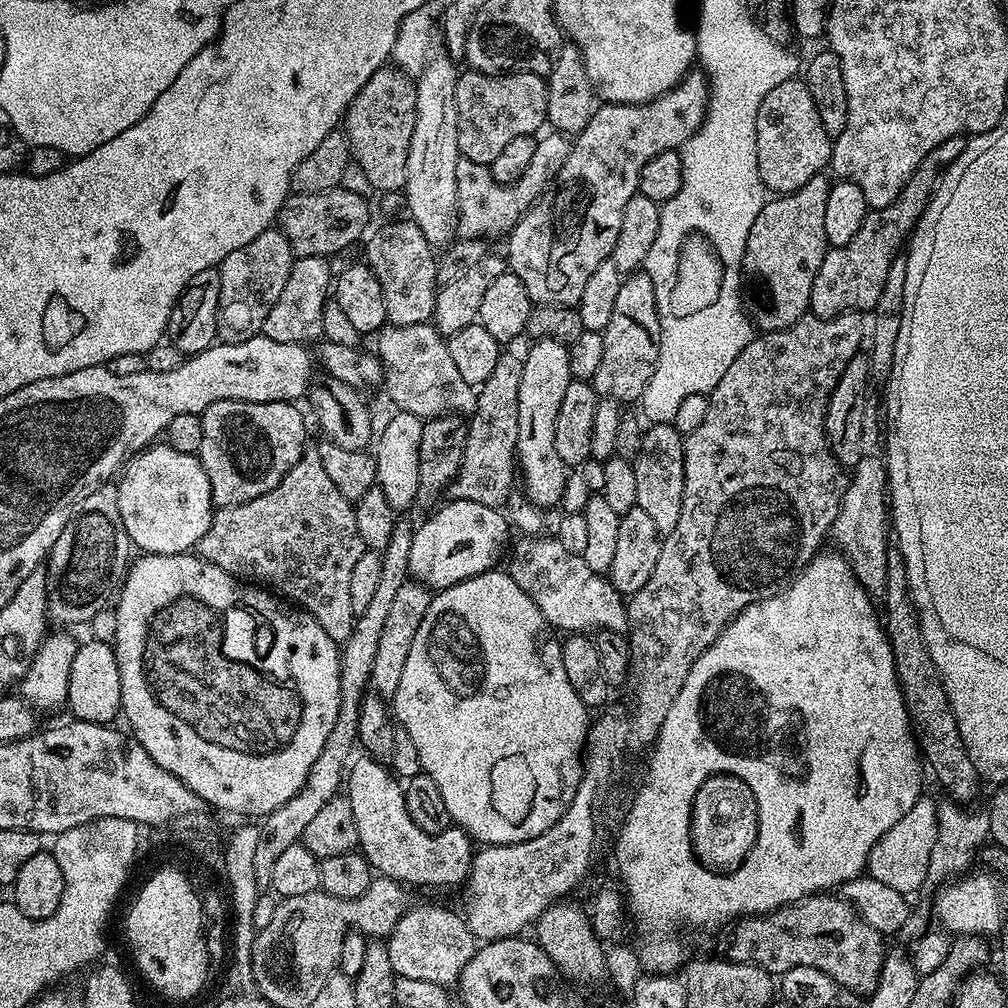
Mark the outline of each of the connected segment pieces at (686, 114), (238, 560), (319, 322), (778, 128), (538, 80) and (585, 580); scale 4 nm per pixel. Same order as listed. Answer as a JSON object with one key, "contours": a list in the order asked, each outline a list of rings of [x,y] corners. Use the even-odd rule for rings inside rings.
{"contours":[[[[689,70],[669,92],[663,92],[644,104],[604,102],[597,107],[587,126],[571,141],[570,154],[554,181],[557,192],[549,191],[541,196],[521,215],[520,221],[506,237],[507,267],[522,278],[522,286],[526,286],[526,294],[530,294],[533,305],[553,304],[563,308],[579,305],[582,289],[586,287],[590,274],[611,257],[614,242],[618,242],[622,214],[626,210],[626,202],[638,194],[642,166],[658,154],[680,149],[700,129],[707,109],[708,78],[700,70]]],[[[305,447],[302,458],[282,478],[282,482],[274,486],[274,490],[245,504],[216,508],[210,530],[202,534],[195,551],[203,560],[209,560],[214,566],[245,582],[259,581],[269,589],[277,588],[282,595],[292,599],[289,601],[293,605],[312,616],[314,622],[318,622],[318,626],[322,626],[322,630],[326,630],[328,637],[338,646],[343,646],[350,638],[357,617],[350,602],[350,577],[354,575],[354,565],[366,549],[358,534],[356,509],[346,506],[334,482],[326,478],[322,458],[318,458],[315,447]]],[[[301,256],[293,259],[290,278],[286,278],[286,286],[282,286],[282,294],[278,294],[278,302],[270,310],[264,323],[263,335],[274,342],[307,345],[308,340],[319,341],[324,335],[324,306],[330,299],[330,289],[334,284],[334,268],[323,256]]],[[[800,78],[774,86],[762,98],[762,106],[758,106],[756,141],[758,174],[765,189],[772,194],[796,192],[810,178],[821,175],[829,167],[834,143],[833,137],[826,134],[826,126],[822,126],[822,118],[818,118],[818,106],[814,106],[807,84]]],[[[475,70],[461,71],[456,78],[456,109],[458,110],[458,150],[463,159],[474,162],[475,164],[487,164],[489,166],[494,162],[494,158],[498,158],[498,154],[510,142],[514,142],[514,138],[522,138],[523,136],[536,136],[541,131],[540,127],[545,127],[548,118],[548,86],[545,77],[538,74],[530,74],[529,72],[500,72],[498,74],[490,74],[489,72],[477,72]]],[[[548,534],[520,538],[512,548],[506,571],[542,610],[546,622],[564,634],[588,634],[593,630],[620,630],[626,624],[626,600],[608,581],[607,575],[590,570],[583,555],[566,550]]]]}

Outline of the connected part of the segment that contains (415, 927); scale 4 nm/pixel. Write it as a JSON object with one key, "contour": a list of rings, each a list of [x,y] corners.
{"contour":[[[436,904],[409,907],[389,936],[392,937],[387,937],[386,943],[390,966],[394,966],[397,976],[419,978],[421,982],[438,982],[445,986],[459,981],[478,949],[478,941],[468,928],[465,917]]]}

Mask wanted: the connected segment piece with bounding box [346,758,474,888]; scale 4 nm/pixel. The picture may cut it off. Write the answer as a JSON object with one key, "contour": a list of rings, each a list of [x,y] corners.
{"contour":[[[353,759],[347,769],[346,795],[358,826],[359,851],[372,863],[373,869],[381,876],[397,880],[402,886],[429,884],[432,888],[444,888],[447,884],[463,885],[472,868],[472,837],[455,826],[449,826],[436,836],[420,830],[407,810],[405,785],[397,779],[391,767],[378,760],[363,759]]]}

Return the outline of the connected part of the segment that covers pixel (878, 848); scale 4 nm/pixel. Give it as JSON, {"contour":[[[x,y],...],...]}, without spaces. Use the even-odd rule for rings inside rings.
{"contour":[[[922,798],[870,850],[868,855],[867,875],[878,878],[885,886],[905,894],[913,894],[920,887],[925,887],[930,866],[930,850],[934,850],[936,841],[936,806],[935,799]]]}

